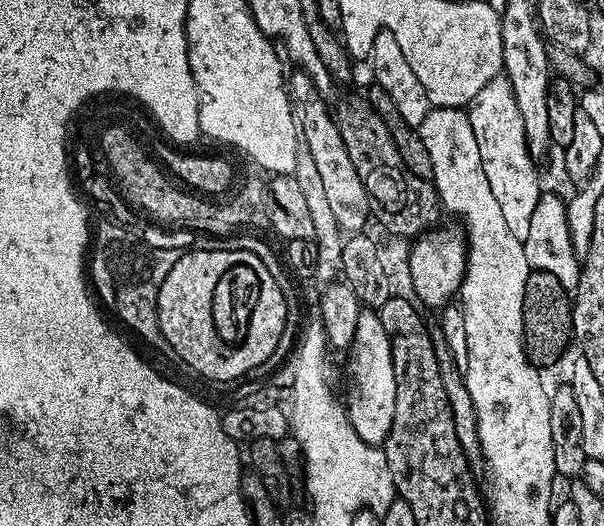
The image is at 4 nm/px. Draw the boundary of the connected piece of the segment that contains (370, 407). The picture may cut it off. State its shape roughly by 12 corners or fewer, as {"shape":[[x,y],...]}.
{"shape":[[363,309],[349,355],[349,420],[374,445],[395,417],[380,314]]}

